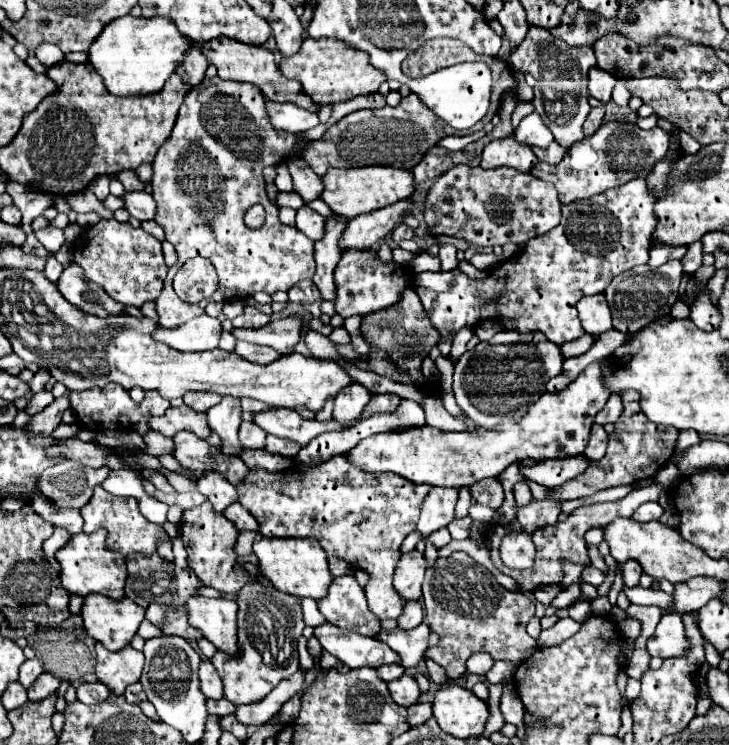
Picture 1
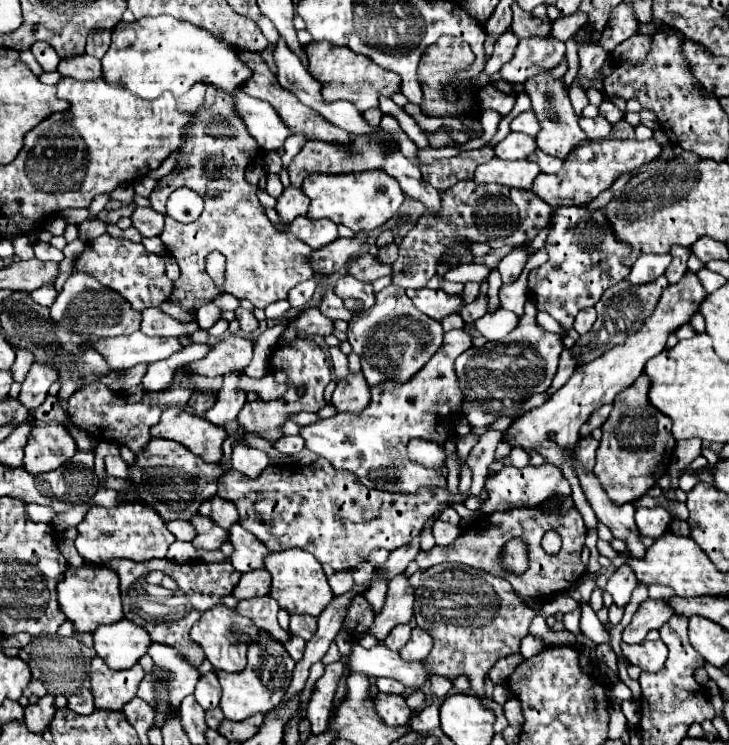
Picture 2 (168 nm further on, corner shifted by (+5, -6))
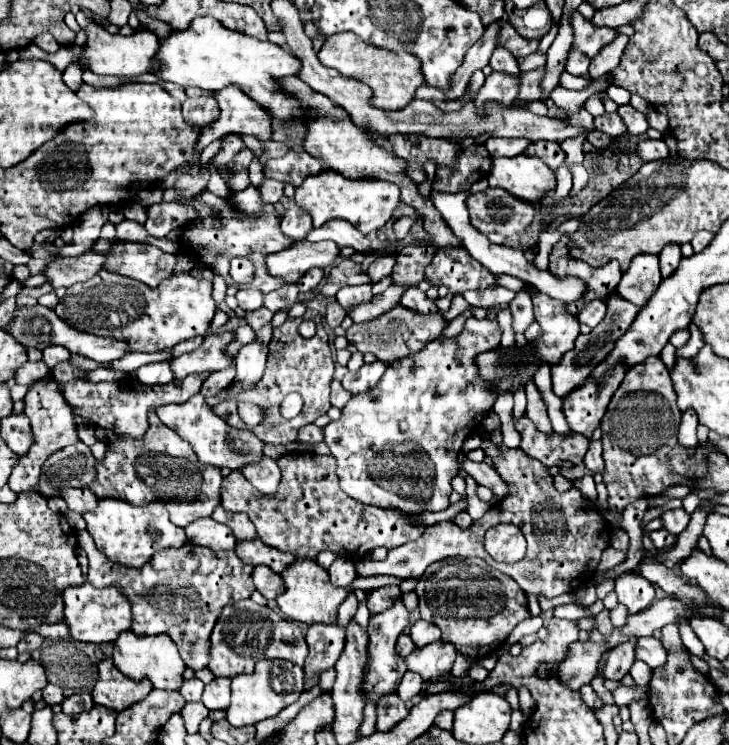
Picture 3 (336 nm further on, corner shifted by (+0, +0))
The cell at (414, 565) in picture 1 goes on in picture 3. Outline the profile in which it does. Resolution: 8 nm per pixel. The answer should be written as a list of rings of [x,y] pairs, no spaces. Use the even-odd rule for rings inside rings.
[[[397,601],[395,607],[377,613],[369,619],[369,645],[367,645],[367,673],[363,677],[363,695],[365,695],[365,703],[377,703],[379,697],[395,693],[397,685],[403,677],[403,673],[407,671],[405,661],[397,655],[395,651],[395,643],[397,637],[409,627],[409,613],[403,605],[403,601]]]

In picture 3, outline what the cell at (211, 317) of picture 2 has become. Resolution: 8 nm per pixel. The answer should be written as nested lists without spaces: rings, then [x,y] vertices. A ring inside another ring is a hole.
[[[213,271],[213,297],[215,297],[215,301],[217,301],[217,303],[225,299],[225,289],[227,289],[225,279],[223,279],[219,273],[215,273],[215,271]]]

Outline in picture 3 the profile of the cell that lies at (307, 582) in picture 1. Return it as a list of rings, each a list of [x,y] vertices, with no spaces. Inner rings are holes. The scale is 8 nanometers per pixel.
[[[295,561],[295,565],[287,567],[287,573],[281,573],[287,591],[277,597],[277,607],[285,613],[291,621],[301,621],[307,625],[313,623],[325,623],[335,625],[337,623],[337,609],[349,595],[349,589],[339,589],[329,581],[329,573],[317,565],[315,561]]]

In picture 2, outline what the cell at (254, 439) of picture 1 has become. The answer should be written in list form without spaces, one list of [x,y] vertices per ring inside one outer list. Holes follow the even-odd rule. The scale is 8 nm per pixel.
[[[234,443],[232,447],[232,467],[242,471],[246,477],[254,479],[262,473],[262,469],[270,463],[268,455],[264,451],[258,451],[244,443]]]

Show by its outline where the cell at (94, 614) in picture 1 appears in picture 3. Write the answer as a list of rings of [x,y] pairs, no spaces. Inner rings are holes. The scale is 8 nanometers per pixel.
[[[131,631],[123,633],[119,641],[115,641],[115,651],[113,651],[113,661],[117,669],[127,675],[133,681],[143,681],[149,679],[155,689],[163,691],[179,691],[183,685],[183,671],[185,663],[177,651],[177,645],[163,635],[155,637],[135,637]]]

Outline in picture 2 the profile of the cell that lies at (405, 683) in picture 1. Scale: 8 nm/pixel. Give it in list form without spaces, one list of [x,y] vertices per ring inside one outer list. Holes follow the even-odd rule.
[[[378,693],[378,715],[382,715],[384,723],[390,725],[406,725],[412,717],[412,709],[406,705],[404,695],[392,695],[392,693]]]

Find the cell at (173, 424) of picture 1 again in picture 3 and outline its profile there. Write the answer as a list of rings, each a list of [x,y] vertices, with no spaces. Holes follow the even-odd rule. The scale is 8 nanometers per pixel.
[[[201,393],[193,395],[187,403],[183,405],[165,405],[157,409],[157,415],[163,425],[173,429],[181,439],[189,441],[193,447],[195,455],[199,457],[201,463],[215,465],[215,467],[227,467],[227,469],[243,469],[249,463],[259,463],[263,457],[263,447],[265,443],[259,441],[251,431],[247,429],[233,429],[225,421],[221,421],[211,407],[207,405],[205,397]]]

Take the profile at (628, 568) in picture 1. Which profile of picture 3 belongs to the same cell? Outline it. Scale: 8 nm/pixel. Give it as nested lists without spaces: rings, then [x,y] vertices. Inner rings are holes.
[[[639,573],[621,575],[615,583],[615,593],[619,603],[623,603],[629,613],[639,613],[647,609],[655,599],[653,585]]]

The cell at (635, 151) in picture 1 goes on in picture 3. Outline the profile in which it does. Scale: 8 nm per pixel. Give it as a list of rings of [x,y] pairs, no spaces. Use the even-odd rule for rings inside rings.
[[[653,139],[641,141],[637,153],[639,153],[639,157],[643,161],[657,161],[657,159],[669,157],[669,149],[667,149],[665,141],[653,141]]]

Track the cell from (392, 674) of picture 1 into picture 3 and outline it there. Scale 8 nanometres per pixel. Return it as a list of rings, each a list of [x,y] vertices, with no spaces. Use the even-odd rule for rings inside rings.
[[[407,671],[403,675],[403,681],[399,683],[399,689],[397,689],[397,695],[403,699],[403,701],[411,701],[411,697],[415,697],[417,693],[421,693],[423,689],[423,679],[413,673],[413,671]]]

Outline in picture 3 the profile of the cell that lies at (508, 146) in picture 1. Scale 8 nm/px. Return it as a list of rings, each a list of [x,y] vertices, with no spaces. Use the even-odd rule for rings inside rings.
[[[511,157],[511,159],[493,159],[491,173],[487,177],[489,187],[499,187],[511,193],[513,197],[527,203],[541,203],[543,197],[555,189],[555,171],[547,169],[537,157]]]

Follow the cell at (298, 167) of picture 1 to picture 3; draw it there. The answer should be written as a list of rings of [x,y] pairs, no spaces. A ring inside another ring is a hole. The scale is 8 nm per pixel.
[[[289,197],[281,199],[283,207],[285,207],[285,217],[281,221],[281,231],[285,237],[289,237],[293,243],[305,241],[307,233],[311,231],[311,217],[307,217],[307,213],[303,213],[303,209],[299,209],[299,205],[295,205],[295,201],[291,201]]]

